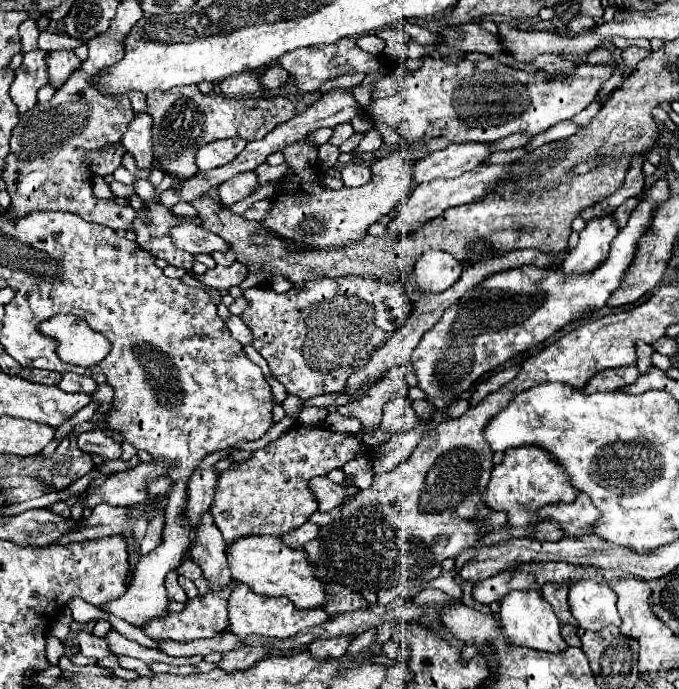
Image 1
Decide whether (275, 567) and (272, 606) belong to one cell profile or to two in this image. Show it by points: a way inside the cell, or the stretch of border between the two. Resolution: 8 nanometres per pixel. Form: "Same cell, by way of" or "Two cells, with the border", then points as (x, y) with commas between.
Two cells, with the border (239, 584), (247, 585), (254, 593), (264, 597), (287, 597), (296, 606), (296, 609), (300, 611), (324, 608)

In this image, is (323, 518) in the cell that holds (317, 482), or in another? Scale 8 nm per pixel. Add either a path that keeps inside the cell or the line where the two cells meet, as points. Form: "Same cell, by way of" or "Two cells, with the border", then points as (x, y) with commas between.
Two cells, with the border (318, 510), (323, 512), (331, 511), (336, 507), (340, 507), (340, 505), (344, 503), (344, 500), (346, 498), (356, 495)

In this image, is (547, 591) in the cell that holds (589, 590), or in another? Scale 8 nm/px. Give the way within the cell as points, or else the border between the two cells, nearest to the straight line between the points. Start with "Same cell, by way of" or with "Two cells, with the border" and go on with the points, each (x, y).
Two cells, with the border (569, 586), (569, 593), (567, 596), (568, 607), (570, 608), (571, 616), (574, 619), (576, 619), (578, 627)

